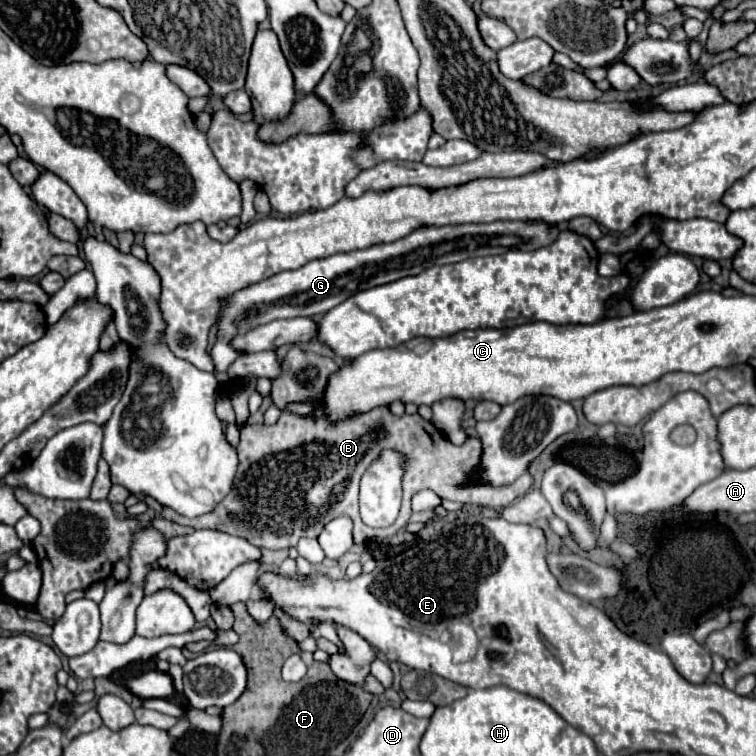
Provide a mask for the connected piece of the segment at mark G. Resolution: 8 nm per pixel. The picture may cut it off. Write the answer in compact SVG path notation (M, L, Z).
M497 220L491 224L461 224L461 226L423 226L419 230L415 230L411 236L391 242L391 244L375 244L371 248L365 250L353 250L353 252L343 252L343 254L331 254L327 258L317 258L307 262L305 266L297 268L297 270L283 270L267 280L261 280L257 284L249 284L241 290L237 290L235 294L227 296L221 300L221 310L217 316L217 342L211 348L211 358L215 364L217 372L225 372L227 366L239 358L241 352L237 352L231 346L231 340L239 334L247 334L249 330L273 322L273 320L285 320L285 318L297 318L297 316L319 316L329 312L331 308L335 308L337 304L341 304L343 300L347 300L349 296L379 286L379 284L387 284L405 276L415 276L435 264L453 264L453 262L461 262L465 258L473 258L473 256L491 256L491 254L505 254L507 250L539 250L545 246L551 246L557 238L559 238L559 228L555 224L547 224L547 222L537 222L537 220L519 220L519 222L507 222L507 220Z

